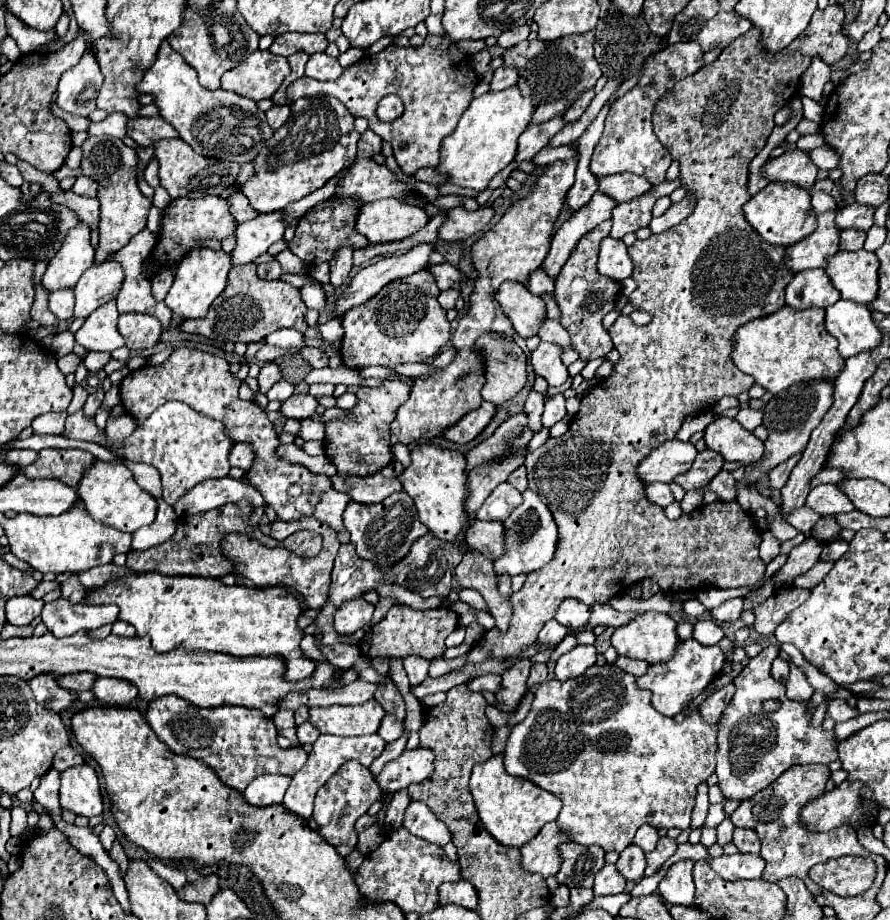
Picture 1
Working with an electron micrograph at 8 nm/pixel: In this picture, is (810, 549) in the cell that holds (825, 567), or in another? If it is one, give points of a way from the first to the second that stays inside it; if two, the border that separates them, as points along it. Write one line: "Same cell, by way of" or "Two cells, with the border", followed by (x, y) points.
Two cells, with the border (793, 584), (794, 579), (796, 577), (806, 573), (815, 564), (817, 564), (817, 562), (821, 560)

